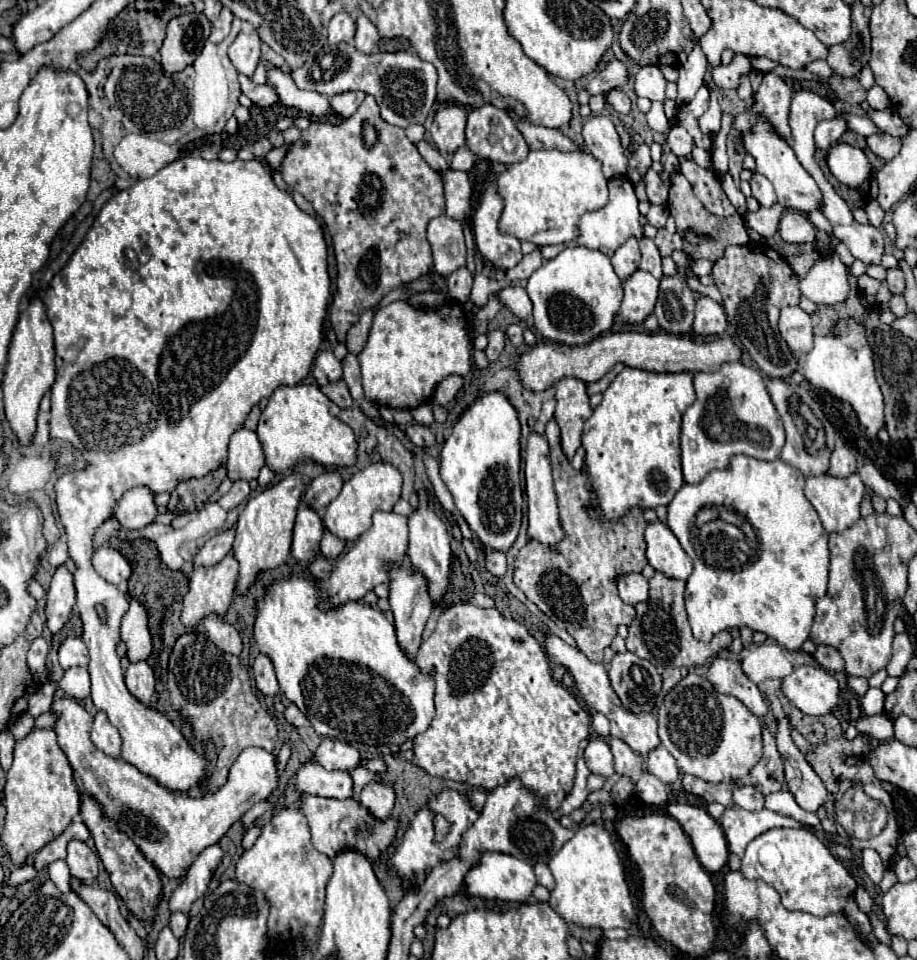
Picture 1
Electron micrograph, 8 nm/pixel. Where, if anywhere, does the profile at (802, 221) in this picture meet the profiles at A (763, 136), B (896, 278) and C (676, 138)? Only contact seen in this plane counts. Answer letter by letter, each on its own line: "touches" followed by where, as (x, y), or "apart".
A: touches (796, 210)
B: apart
C: apart

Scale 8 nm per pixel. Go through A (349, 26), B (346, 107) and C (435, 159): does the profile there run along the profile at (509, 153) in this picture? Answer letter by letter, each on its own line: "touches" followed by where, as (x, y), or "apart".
A: apart
B: apart
C: apart

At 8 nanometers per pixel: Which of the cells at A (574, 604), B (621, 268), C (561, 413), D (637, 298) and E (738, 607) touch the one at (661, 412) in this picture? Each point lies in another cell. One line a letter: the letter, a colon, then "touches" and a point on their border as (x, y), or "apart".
A: touches (616, 521)
B: apart
C: touches (583, 426)
D: apart
E: touches (675, 494)

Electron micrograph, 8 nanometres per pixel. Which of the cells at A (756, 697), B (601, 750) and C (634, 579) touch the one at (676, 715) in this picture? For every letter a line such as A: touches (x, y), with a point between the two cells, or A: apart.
A: touches (733, 696)
B: apart
C: apart

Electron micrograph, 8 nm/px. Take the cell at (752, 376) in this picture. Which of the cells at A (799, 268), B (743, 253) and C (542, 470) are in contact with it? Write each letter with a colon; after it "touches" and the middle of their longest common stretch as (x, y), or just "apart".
A: apart
B: touches (760, 372)
C: apart

